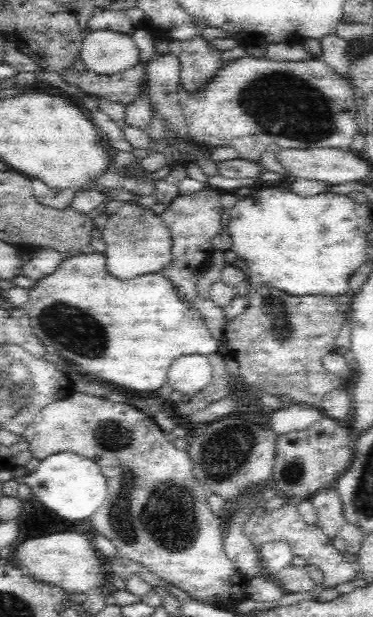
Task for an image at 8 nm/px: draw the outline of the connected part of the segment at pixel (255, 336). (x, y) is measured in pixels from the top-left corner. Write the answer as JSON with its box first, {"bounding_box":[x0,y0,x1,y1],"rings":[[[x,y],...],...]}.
{"bounding_box":[221,285,351,407],"rings":[[[261,285],[255,289],[251,288],[244,299],[247,300],[247,305],[245,305],[243,313],[228,321],[221,339],[229,356],[237,361],[240,373],[250,387],[248,392],[241,387],[237,387],[237,391],[235,391],[235,394],[243,397],[245,401],[249,401],[245,404],[260,404],[259,393],[271,393],[274,396],[286,393],[289,403],[318,407],[326,393],[339,389],[343,385],[341,377],[330,374],[323,368],[321,357],[329,355],[336,349],[337,337],[343,329],[345,320],[349,319],[351,295],[295,296],[268,285]]]}

